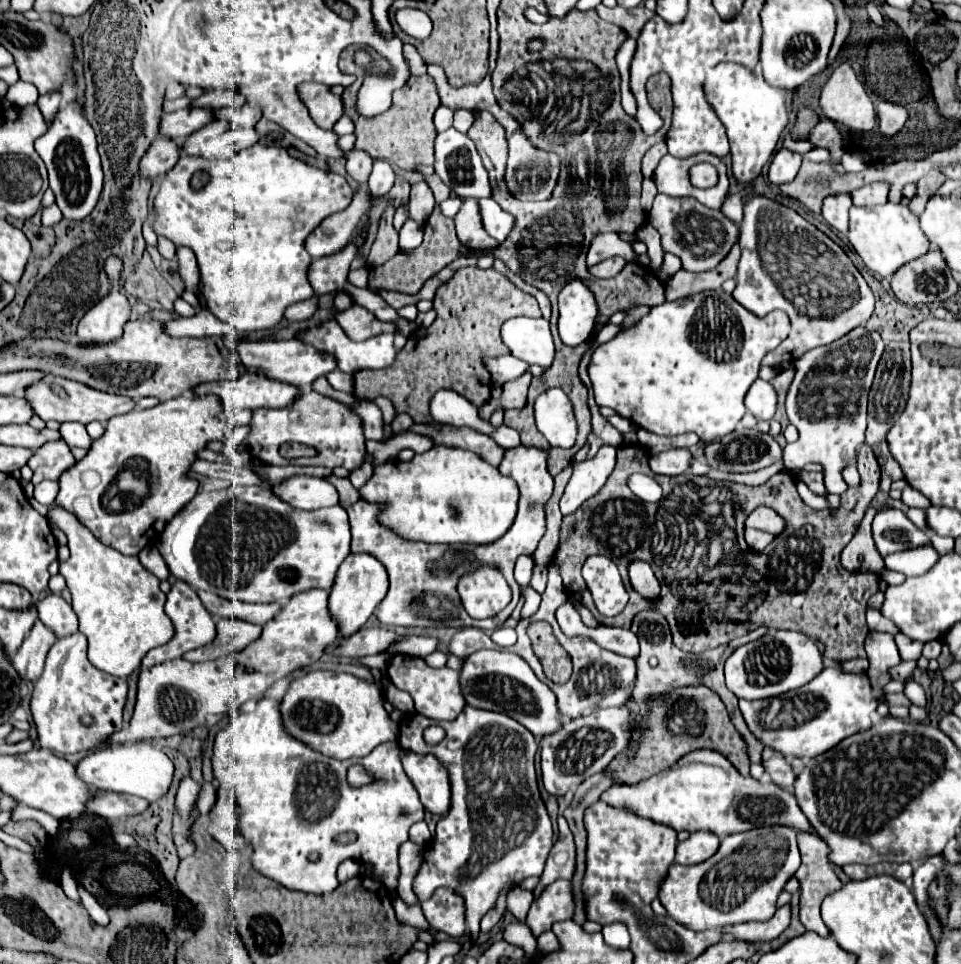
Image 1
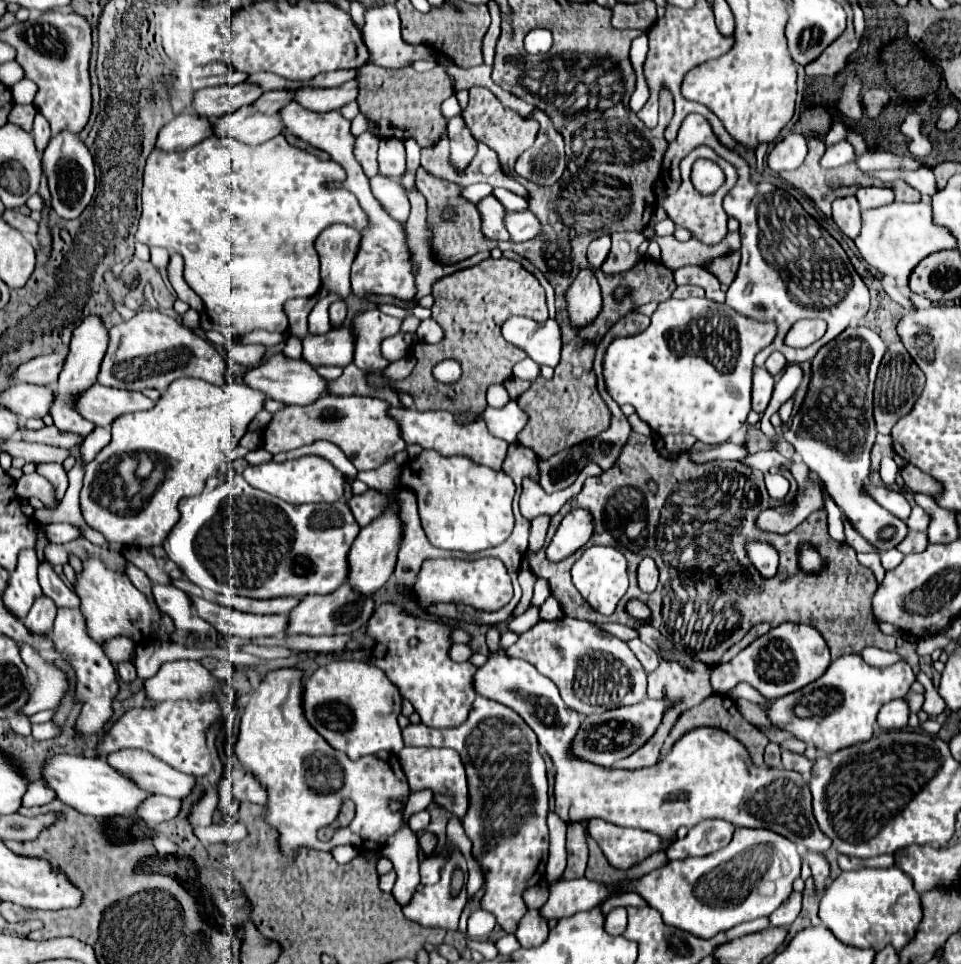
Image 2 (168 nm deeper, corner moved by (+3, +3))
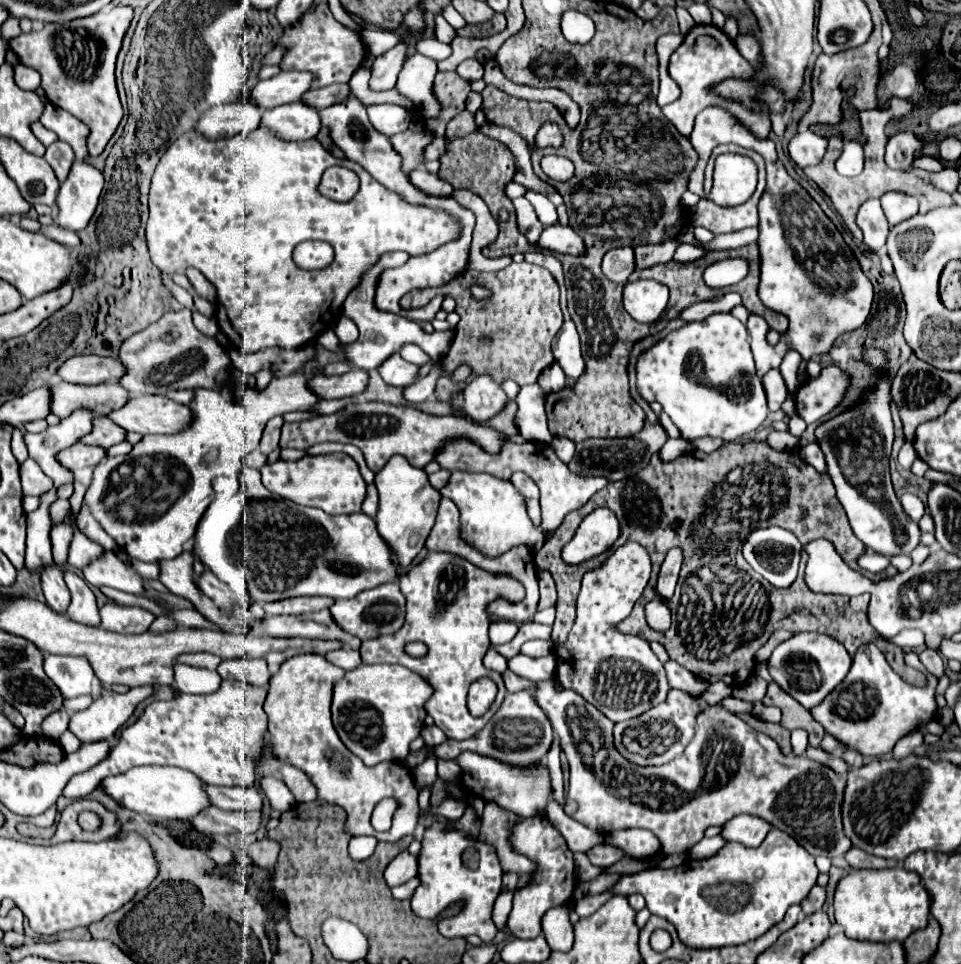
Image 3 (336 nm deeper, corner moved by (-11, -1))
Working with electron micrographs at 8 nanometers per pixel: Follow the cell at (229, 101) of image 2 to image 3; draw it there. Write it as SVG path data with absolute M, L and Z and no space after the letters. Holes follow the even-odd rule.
M282 71L280 75L258 81L250 93L250 101L260 109L272 109L284 103L294 103L304 91L312 89L314 77L302 71Z

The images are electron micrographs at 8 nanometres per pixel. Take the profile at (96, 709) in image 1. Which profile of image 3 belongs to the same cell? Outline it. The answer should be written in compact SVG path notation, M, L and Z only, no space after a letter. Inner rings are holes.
M72 569L66 571L64 575L66 585L72 593L72 603L68 607L68 619L88 625L88 627L100 627L100 615L98 615L98 607L96 607L96 599L88 587L88 583L84 581L84 577L78 577L76 573L72 573Z

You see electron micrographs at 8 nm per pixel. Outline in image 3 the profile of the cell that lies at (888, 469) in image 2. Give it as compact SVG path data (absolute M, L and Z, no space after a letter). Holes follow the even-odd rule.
M906 441L903 446L901 447L898 460L899 463L902 465L903 468L910 468L914 462L914 460L918 457L913 443L910 441Z

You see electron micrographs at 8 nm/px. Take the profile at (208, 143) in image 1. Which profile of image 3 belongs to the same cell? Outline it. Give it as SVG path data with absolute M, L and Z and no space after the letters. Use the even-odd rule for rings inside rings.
M296 101L274 107L272 111L264 111L260 127L266 127L284 141L304 141L312 139L320 131L320 119L316 109Z

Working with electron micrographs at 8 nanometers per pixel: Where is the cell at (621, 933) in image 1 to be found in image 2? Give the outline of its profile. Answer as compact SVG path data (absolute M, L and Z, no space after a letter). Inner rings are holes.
M614 909L608 913L606 931L610 935L622 935L626 931L626 909Z

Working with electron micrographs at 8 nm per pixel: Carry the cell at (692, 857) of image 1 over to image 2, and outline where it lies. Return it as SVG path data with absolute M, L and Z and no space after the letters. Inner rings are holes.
M706 819L692 827L684 839L678 839L668 851L668 859L686 859L710 855L722 847L726 847L734 835L736 827L726 821Z

